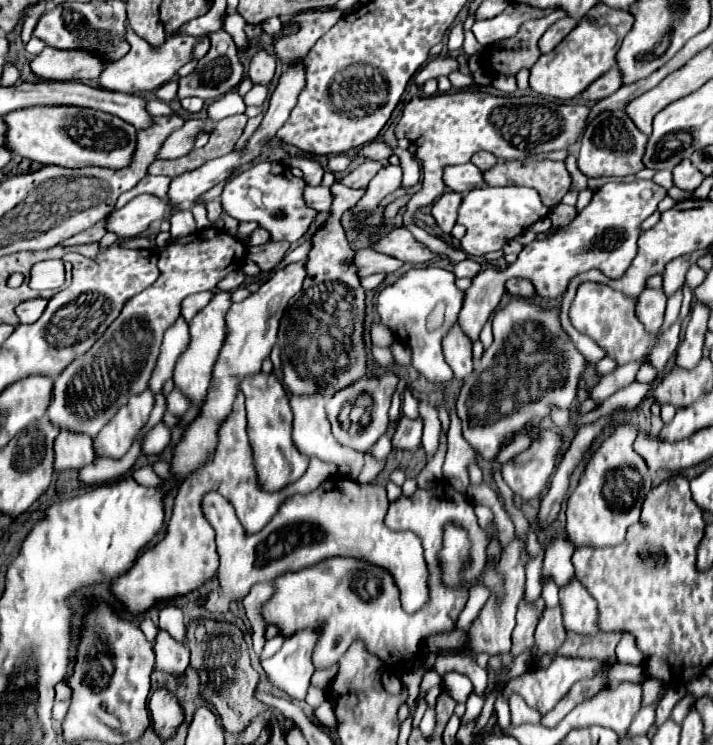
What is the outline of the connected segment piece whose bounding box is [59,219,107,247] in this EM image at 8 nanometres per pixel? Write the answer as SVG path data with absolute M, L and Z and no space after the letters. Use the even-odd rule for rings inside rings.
M101 220L97 222L97 224L94 224L91 228L88 228L87 230L69 238L65 241L61 242L60 246L75 246L75 245L82 245L82 244L88 244L95 241L100 241L101 238L107 233L105 230L105 220Z

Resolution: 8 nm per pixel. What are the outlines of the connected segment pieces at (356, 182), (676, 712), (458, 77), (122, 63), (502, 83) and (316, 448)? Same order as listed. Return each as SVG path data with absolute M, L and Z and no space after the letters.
M365 160L359 166L355 166L347 176L343 176L339 182L343 182L349 188L365 188L381 168L382 165L378 161Z
M685 696L685 698L673 708L673 712L671 712L671 720L677 722L677 724L681 724L683 718L685 718L685 714L687 714L687 710L689 710L689 706L691 706L693 702L695 702L695 700L693 700L691 696Z
M463 72L449 74L449 80L451 80L455 90L467 90L467 88L475 88L477 86L477 82L469 74L463 74Z
M131 28L127 30L127 42L131 44L129 54L123 56L121 60L109 64L103 70L103 76L99 76L99 88L101 90L123 92L123 94L151 92L151 90L159 88L161 84L169 82L185 62L189 62L191 58L203 58L209 50L209 38L207 36L195 38L195 36L187 36L187 34L169 36L163 46L151 48L145 40L139 40L139 36Z
M495 76L493 80L493 86L505 94L513 94L517 90L517 84L515 84L515 78L513 76Z
M319 394L319 396L291 396L291 408L293 408L293 414L295 414L295 420L293 420L293 442L295 442L297 450L301 454L309 456L309 458L317 456L323 462L335 462L335 464L347 462L349 468L351 468L349 476L357 478L357 474L363 468L363 454L355 452L351 448L343 448L343 444L339 444L333 438L331 424L327 420L327 412L325 412L325 396L323 394Z

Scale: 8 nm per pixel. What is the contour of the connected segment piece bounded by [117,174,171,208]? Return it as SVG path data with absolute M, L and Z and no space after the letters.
M147 174L135 188L131 188L129 192L119 196L117 208L125 206L127 202L133 200L135 196L139 196L139 194L151 194L151 196L159 196L159 198L165 200L167 190L169 190L169 182L171 182L171 178L167 178L167 176L151 176L151 174Z

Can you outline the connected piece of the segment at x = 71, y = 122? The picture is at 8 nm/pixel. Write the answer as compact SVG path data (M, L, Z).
M35 106L25 110L15 110L5 116L7 124L7 144L9 148L33 162L55 164L63 168L125 168L133 160L137 130L117 118L117 138L115 138L115 116L77 106Z

